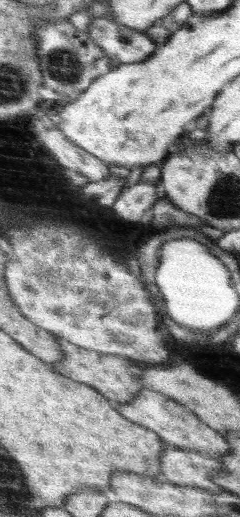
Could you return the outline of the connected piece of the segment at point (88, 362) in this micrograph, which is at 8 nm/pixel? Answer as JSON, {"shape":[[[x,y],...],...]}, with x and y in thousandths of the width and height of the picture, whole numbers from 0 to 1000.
{"shape":[[[254,652],[238,654],[238,663],[275,689],[246,700],[213,702],[208,708],[246,723],[296,731],[313,739],[379,747],[463,778],[546,778],[546,774],[563,774],[571,758],[592,754],[592,747],[571,741],[579,739],[579,721],[563,721],[554,710],[538,710],[558,702],[525,691],[358,677]]]}

